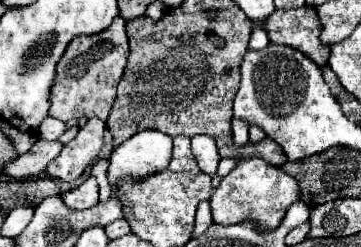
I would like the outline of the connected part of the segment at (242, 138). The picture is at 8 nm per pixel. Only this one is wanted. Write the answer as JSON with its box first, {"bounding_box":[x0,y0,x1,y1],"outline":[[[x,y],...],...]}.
{"bounding_box":[232,120,248,146],"outline":[[[232,120],[232,132],[234,132],[234,142],[238,142],[238,146],[244,146],[248,142],[248,124],[246,120]]]}

